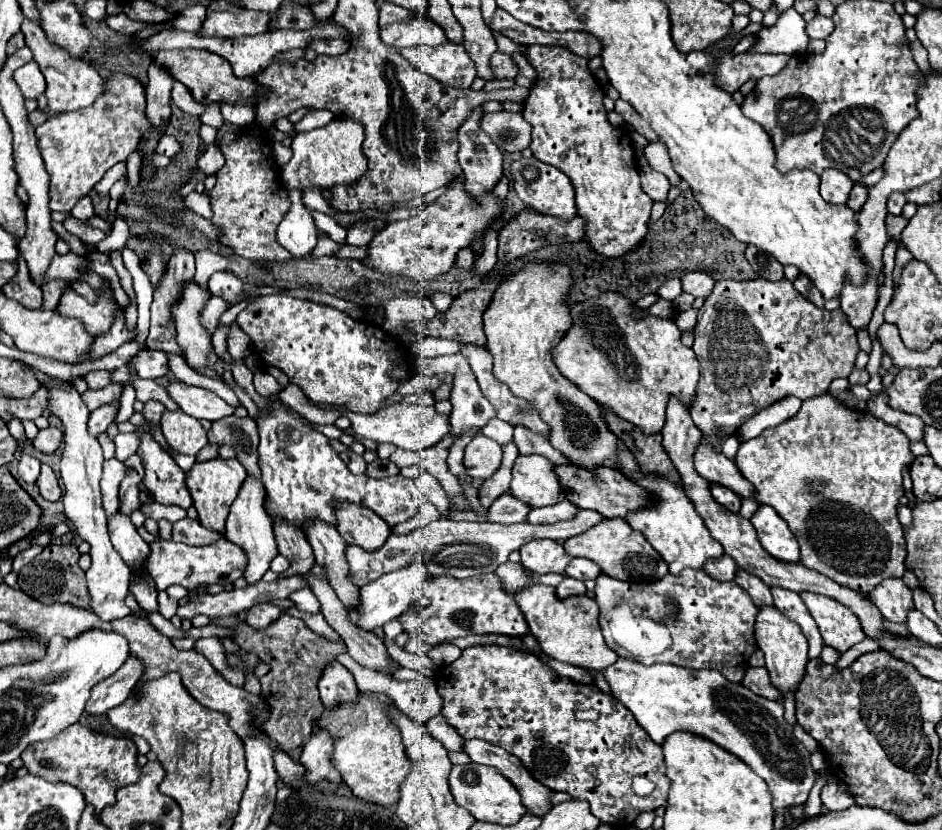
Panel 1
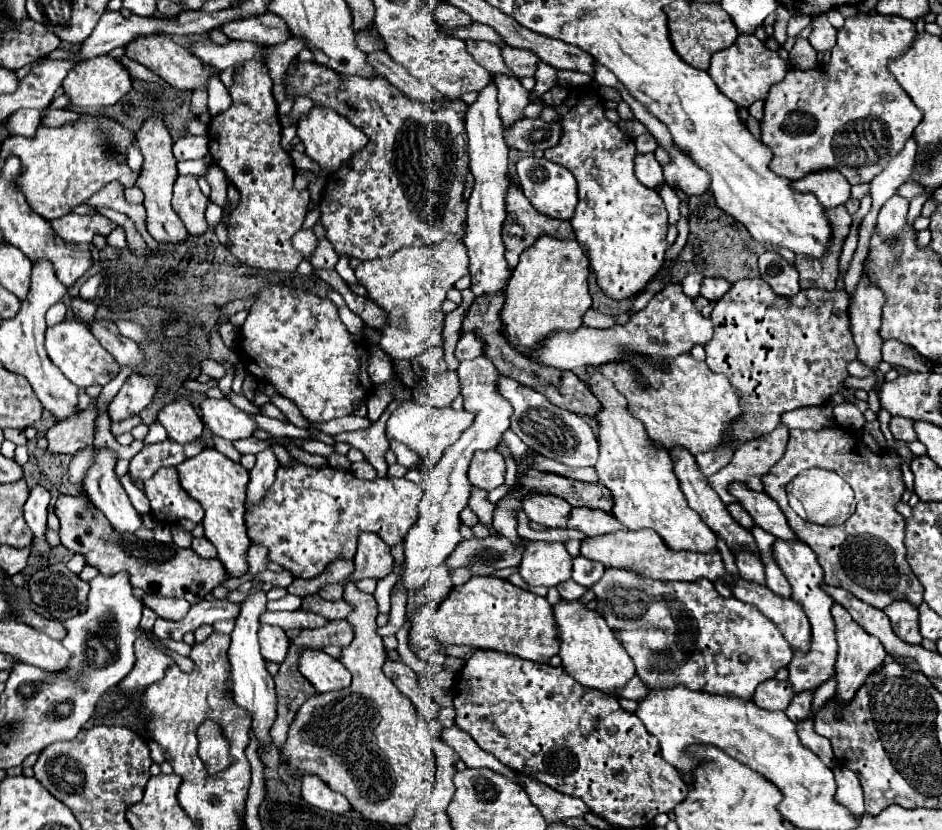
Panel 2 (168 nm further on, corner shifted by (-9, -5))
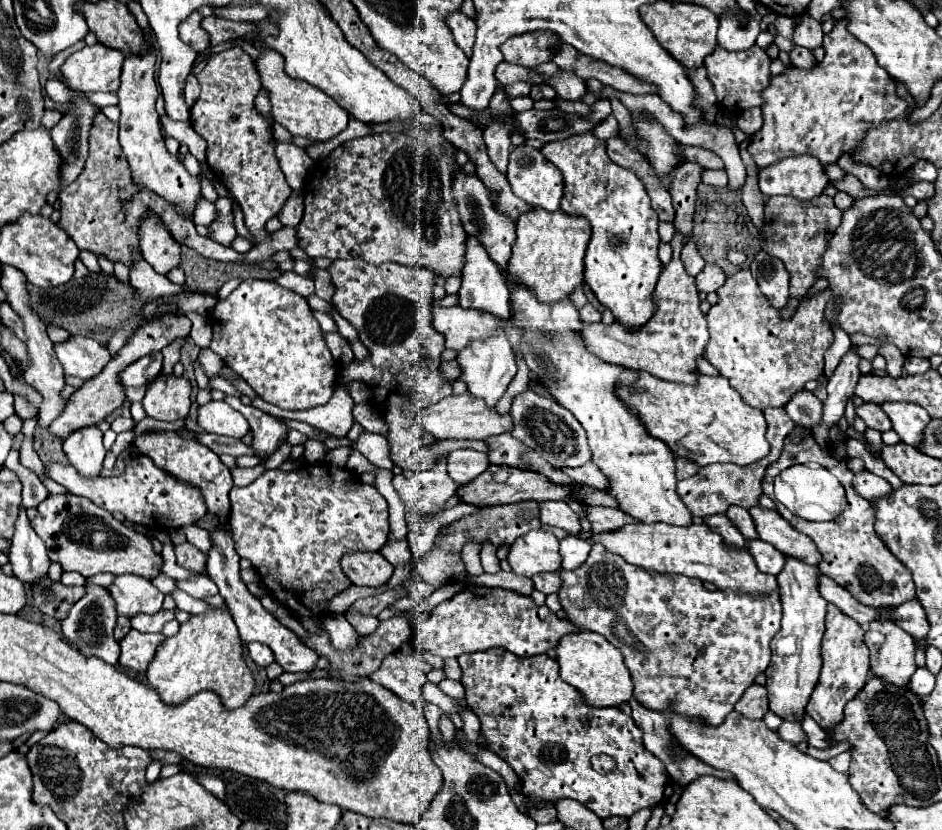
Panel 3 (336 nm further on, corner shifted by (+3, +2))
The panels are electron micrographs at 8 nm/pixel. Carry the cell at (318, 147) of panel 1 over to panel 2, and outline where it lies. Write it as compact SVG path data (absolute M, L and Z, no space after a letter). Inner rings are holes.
M312 106L308 116L298 120L298 138L304 142L306 154L328 172L338 170L342 164L346 164L346 160L356 150L362 150L368 142L366 134L362 134L360 128L356 128L344 116L340 116L338 112L334 112L332 108L326 108L326 106Z

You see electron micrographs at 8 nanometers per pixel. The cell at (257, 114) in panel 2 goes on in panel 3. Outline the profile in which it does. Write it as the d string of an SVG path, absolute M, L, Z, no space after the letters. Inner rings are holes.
M240 47L224 49L220 53L210 55L206 67L196 75L198 83L202 87L202 93L194 107L190 109L190 121L192 129L206 141L206 161L208 167L214 171L214 175L228 187L228 191L236 197L244 211L244 223L256 243L262 243L270 237L266 231L266 221L276 217L282 211L282 205L290 197L292 189L286 181L286 175L282 173L278 159L274 155L274 137L272 137L272 125L256 111L254 97L260 91L260 73L256 69L256 63L250 55L246 55Z

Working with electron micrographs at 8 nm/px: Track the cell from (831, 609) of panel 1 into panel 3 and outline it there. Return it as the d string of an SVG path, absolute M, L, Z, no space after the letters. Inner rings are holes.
M828 605L826 613L826 633L822 639L822 671L818 685L806 705L806 713L822 727L834 727L844 719L844 705L854 699L854 695L864 687L870 669L868 649L864 643L864 629L852 619L846 617L836 605Z

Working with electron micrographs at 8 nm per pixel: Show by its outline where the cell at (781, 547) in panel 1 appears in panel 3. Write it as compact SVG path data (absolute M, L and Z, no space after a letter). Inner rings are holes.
M786 557L782 573L776 575L780 585L782 601L782 629L773 637L770 646L772 657L766 669L766 689L770 699L770 709L782 719L802 719L804 707L810 699L810 693L816 687L818 673L822 667L822 635L824 635L824 617L828 601L818 593L820 571L814 565L806 565L794 557Z

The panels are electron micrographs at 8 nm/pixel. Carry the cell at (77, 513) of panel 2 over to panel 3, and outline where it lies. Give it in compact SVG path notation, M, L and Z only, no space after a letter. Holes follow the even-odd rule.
M72 493L48 495L38 505L38 517L32 519L32 527L46 543L50 561L58 561L64 571L78 571L84 577L108 571L114 575L132 573L152 581L164 565L162 555L152 549L150 537L124 527L106 509Z

